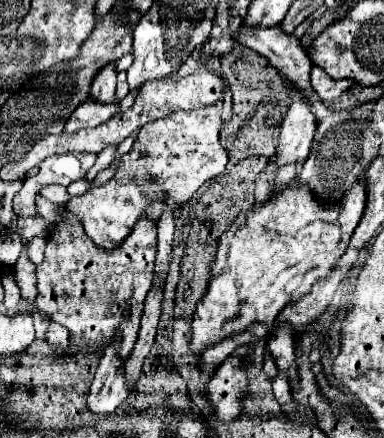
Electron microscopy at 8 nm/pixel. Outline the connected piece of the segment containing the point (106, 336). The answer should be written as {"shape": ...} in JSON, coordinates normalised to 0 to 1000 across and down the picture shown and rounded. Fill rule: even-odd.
{"shape":[[[182,484],[167,489],[156,511],[141,511],[120,557],[115,598],[94,607],[94,703],[130,731],[156,735],[182,753],[182,808],[208,804],[219,790],[245,799],[260,795],[266,804],[266,795],[297,772],[302,749],[318,749],[323,758],[313,808],[328,813],[344,804],[365,749],[375,680],[396,653],[406,557],[406,511],[396,511],[385,493],[359,502],[323,557],[307,557],[286,571],[250,566],[250,557],[229,548],[219,511],[208,511],[208,502],[198,502],[198,493]],[[333,694],[344,694],[344,726],[323,735],[318,712]]]}

